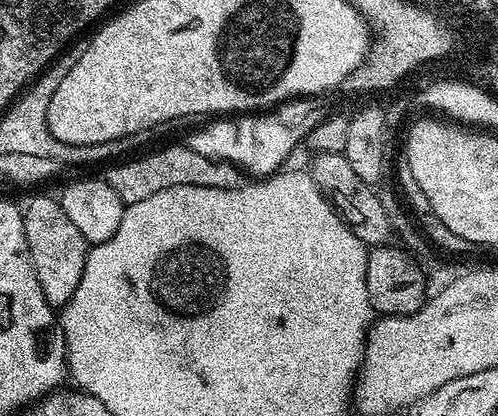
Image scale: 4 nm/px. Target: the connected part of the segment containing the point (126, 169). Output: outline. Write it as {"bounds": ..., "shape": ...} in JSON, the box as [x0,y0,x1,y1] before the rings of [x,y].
{"bounds":[104,144,244,206],"shape":[[[189,144],[170,145],[167,149],[154,149],[135,161],[123,160],[121,163],[114,163],[107,173],[104,173],[104,180],[110,184],[112,191],[120,195],[122,204],[125,206],[132,203],[140,203],[140,199],[149,199],[156,195],[164,187],[180,187],[191,185],[192,187],[220,187],[221,189],[238,189],[244,183],[244,174],[237,165],[231,161],[213,161],[211,157],[200,155]]]}

